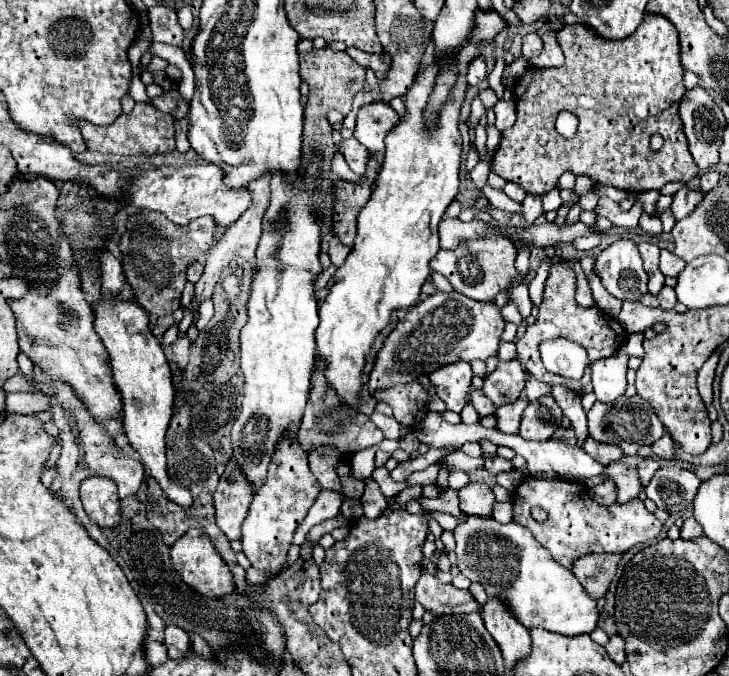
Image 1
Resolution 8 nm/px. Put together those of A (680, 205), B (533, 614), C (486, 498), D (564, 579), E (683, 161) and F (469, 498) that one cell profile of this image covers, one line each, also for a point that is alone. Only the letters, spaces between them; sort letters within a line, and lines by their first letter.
A
B D
C F
E

